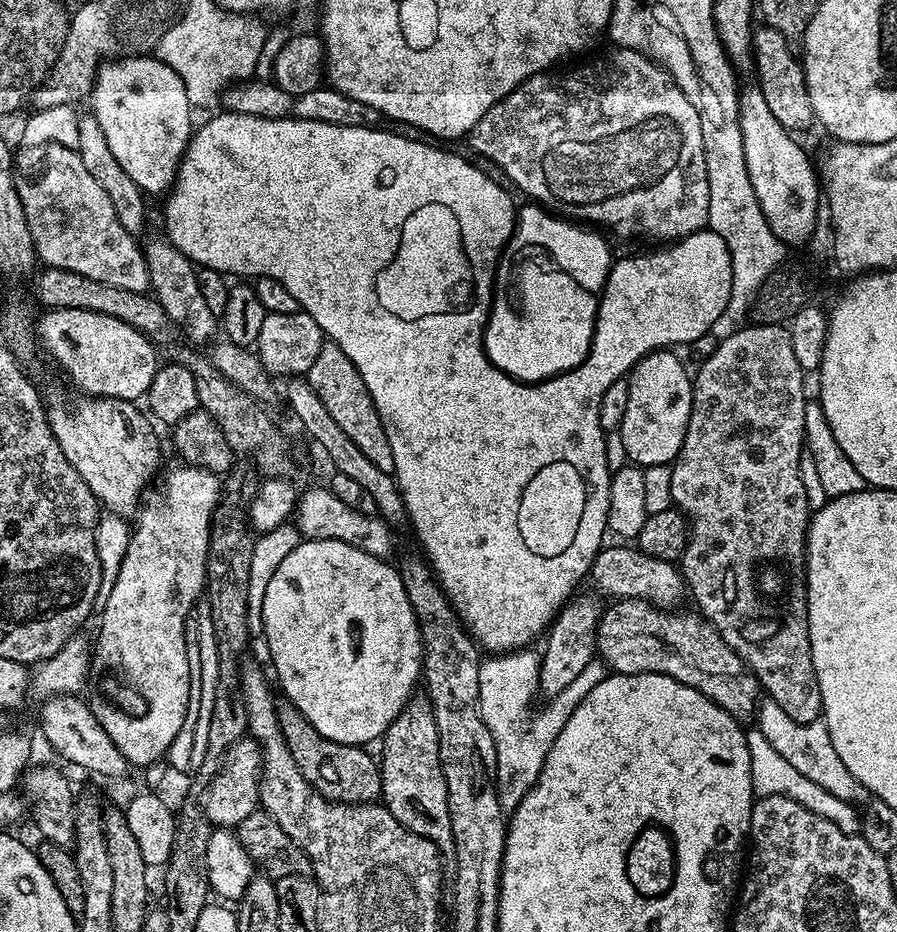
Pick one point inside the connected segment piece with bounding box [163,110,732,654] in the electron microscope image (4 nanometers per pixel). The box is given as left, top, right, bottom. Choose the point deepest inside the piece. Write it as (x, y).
(391, 245)

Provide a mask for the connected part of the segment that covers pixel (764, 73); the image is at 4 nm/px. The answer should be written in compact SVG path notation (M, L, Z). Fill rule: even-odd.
M760 26L753 31L752 46L754 49L754 68L758 86L762 90L762 98L766 98L766 106L770 106L770 114L778 118L785 130L793 134L801 134L811 124L817 123L814 106L810 106L810 90L806 90L804 65L801 57L791 52L790 41L782 38L778 30Z

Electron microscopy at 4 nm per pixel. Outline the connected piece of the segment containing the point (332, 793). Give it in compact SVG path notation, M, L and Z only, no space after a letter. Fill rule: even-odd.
M283 698L276 700L276 717L282 738L294 762L298 762L298 770L302 770L306 782L310 782L327 800L336 800L340 804L371 804L381 799L380 766L377 757L372 757L367 747L334 742L318 734L307 718Z

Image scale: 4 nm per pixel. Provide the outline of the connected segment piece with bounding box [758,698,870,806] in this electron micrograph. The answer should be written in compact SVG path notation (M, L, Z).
M771 698L759 701L759 716L758 727L766 742L770 742L770 746L774 746L774 750L778 750L778 754L786 758L786 762L794 766L798 774L802 774L810 782L818 782L822 790L830 790L830 794L834 794L834 798L842 798L842 802L850 802L857 806L868 803L870 794L866 786L862 786L862 782L858 782L858 778L854 778L854 774L846 770L842 758L838 758L838 754L834 751L834 742L830 742L828 727L823 719L809 724L794 722L794 718L790 718L790 714L786 714L786 710L782 710L782 706L778 706L778 702L774 702Z

